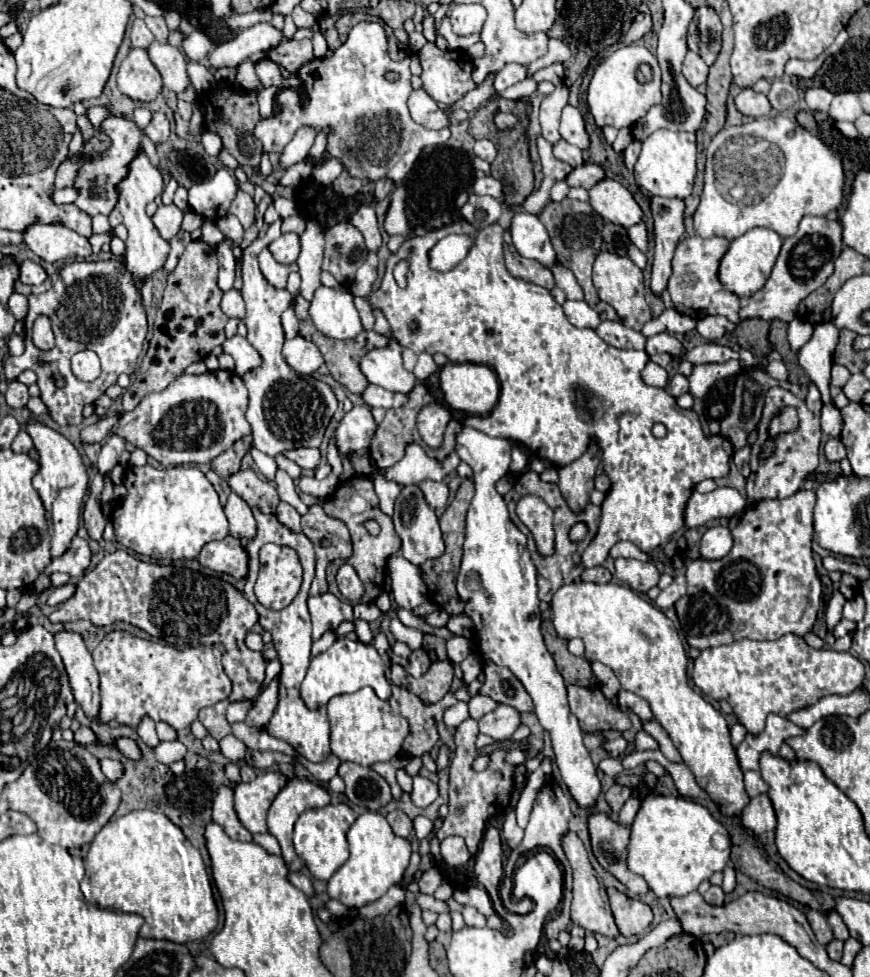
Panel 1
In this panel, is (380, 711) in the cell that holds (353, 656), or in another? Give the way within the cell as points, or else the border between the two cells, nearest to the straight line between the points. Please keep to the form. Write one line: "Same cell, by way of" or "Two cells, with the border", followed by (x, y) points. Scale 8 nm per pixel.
Two cells, with the border (326, 706), (334, 696), (357, 692), (360, 688), (365, 688), (366, 686), (372, 688), (378, 698), (388, 701)

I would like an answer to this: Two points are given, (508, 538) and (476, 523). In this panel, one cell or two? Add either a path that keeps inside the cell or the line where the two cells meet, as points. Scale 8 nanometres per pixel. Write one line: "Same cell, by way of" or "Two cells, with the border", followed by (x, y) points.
Same cell, by way of (492, 529)

